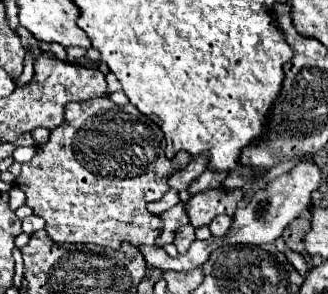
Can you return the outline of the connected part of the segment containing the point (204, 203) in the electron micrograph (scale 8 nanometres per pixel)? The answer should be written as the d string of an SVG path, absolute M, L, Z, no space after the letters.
M215 188L211 192L199 192L189 198L187 202L187 214L195 228L209 224L217 214L229 214L233 216L237 202L243 198L243 190L235 188L235 192L223 192L221 188Z

